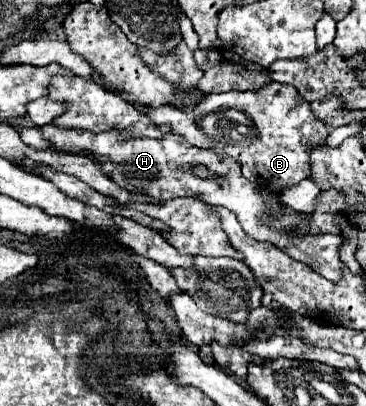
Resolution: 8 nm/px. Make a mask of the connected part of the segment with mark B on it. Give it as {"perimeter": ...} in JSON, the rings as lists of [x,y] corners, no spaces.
{"perimeter":[[[270,82],[266,84],[266,88],[258,88],[250,92],[232,90],[222,94],[208,94],[204,96],[202,104],[198,104],[190,112],[180,112],[170,106],[142,108],[142,112],[148,114],[150,120],[154,120],[154,124],[170,124],[174,134],[184,136],[192,146],[214,150],[220,158],[230,156],[238,160],[242,166],[242,174],[250,182],[260,184],[270,192],[282,192],[284,188],[296,186],[300,180],[310,178],[310,150],[314,148],[314,144],[318,144],[318,140],[326,140],[328,136],[326,124],[322,124],[322,120],[314,116],[314,112],[310,110],[310,104],[298,96],[298,90],[290,84],[278,84],[278,82]]]}

